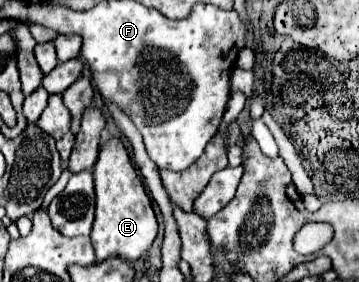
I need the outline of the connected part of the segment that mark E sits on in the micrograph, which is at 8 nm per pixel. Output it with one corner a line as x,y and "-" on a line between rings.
110,138
102,148
98,162
94,164
94,184
96,184
96,220
90,232
90,240
96,252
96,262
118,256
124,260
138,260
148,252
158,234
156,214
152,210
150,198
144,192
142,180
130,162
128,150
120,138

